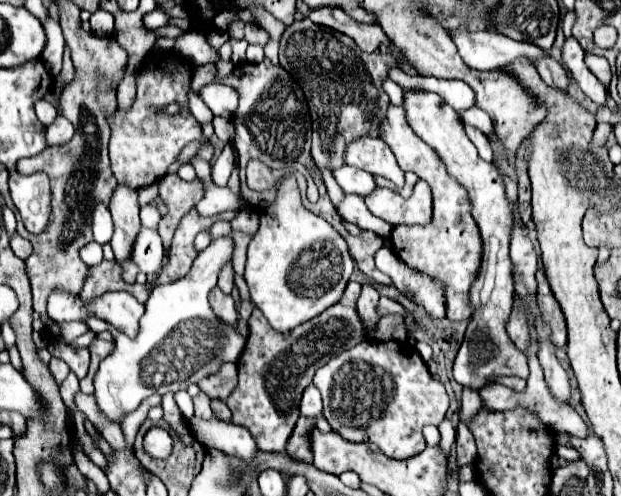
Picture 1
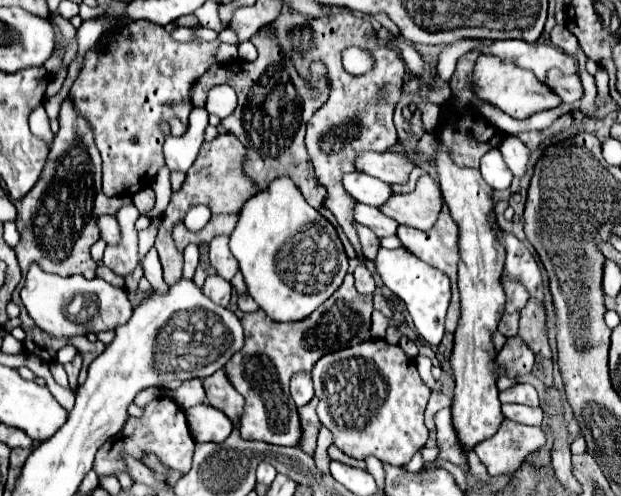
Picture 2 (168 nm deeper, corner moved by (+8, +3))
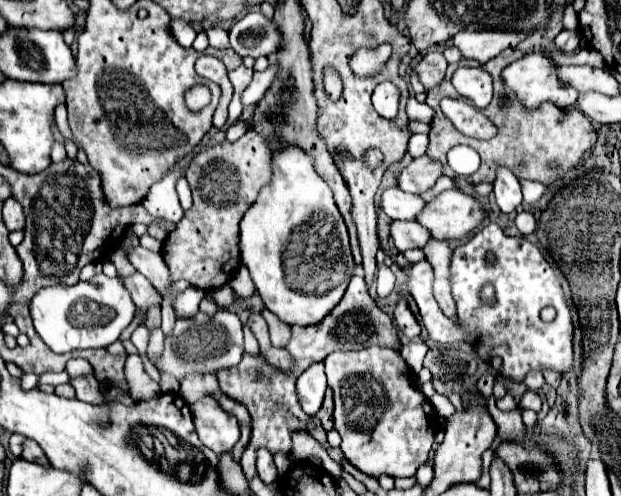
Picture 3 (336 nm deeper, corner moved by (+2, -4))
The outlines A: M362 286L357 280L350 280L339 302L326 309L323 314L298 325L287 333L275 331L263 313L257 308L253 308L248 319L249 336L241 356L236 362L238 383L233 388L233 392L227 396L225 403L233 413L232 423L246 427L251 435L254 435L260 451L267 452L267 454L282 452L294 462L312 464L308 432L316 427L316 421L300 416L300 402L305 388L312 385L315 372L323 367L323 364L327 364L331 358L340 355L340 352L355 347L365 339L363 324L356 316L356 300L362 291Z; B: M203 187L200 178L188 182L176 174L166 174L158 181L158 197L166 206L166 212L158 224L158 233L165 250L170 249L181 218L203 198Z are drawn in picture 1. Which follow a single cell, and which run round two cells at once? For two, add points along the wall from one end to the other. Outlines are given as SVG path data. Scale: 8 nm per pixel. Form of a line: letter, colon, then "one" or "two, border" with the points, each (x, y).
A: two, border (300, 416), (287, 437), (282, 452)
B: one

